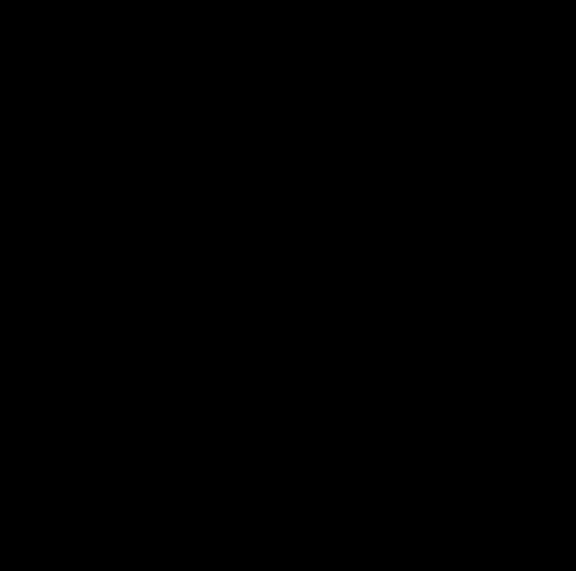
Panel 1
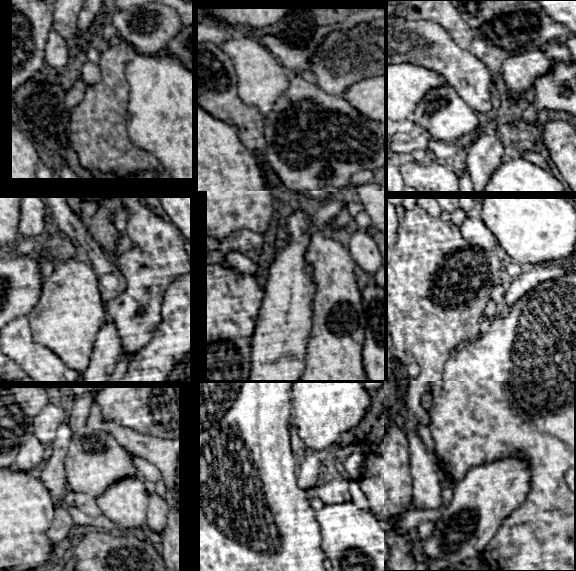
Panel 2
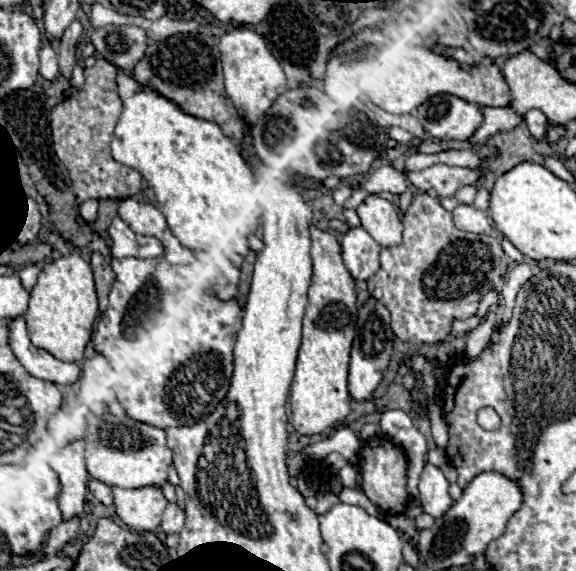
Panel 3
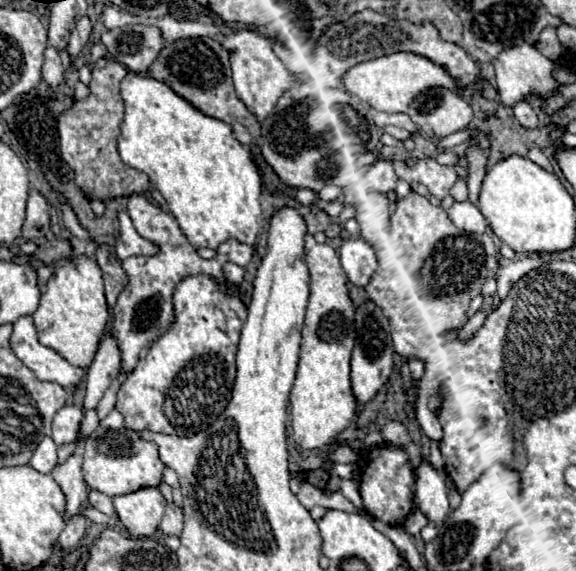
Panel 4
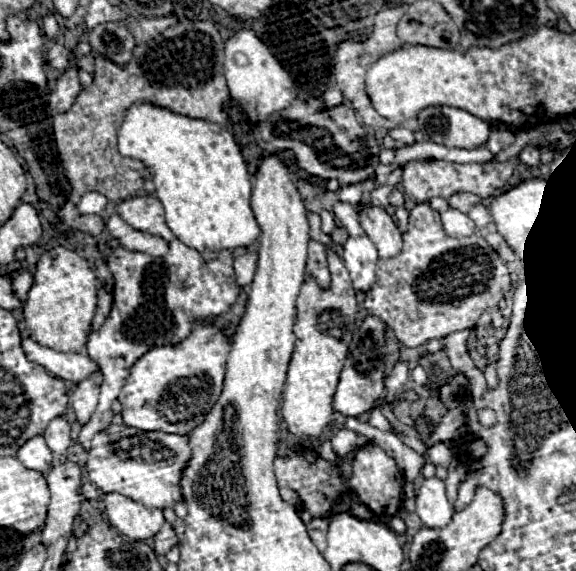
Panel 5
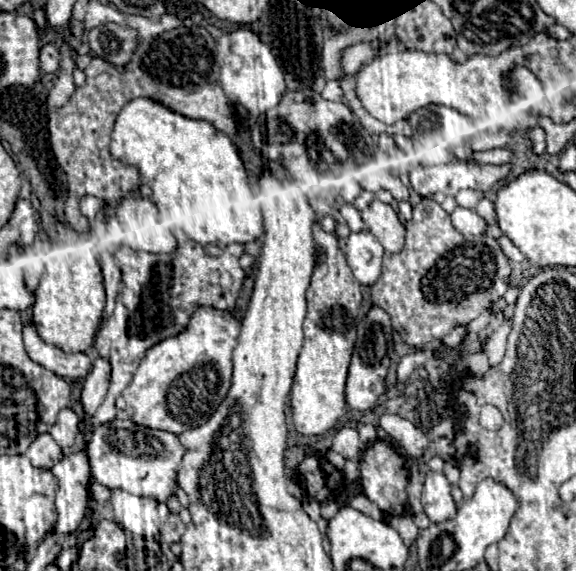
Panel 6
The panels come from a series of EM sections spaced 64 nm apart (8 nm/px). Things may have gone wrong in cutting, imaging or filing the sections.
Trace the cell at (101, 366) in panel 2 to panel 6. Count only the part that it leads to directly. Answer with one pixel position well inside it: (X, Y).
(98, 382)

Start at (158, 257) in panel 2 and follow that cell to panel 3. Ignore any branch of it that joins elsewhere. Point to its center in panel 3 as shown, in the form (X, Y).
(141, 311)

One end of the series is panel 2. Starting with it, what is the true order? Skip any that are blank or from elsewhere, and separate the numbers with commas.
2, 4, 3, 6, 5

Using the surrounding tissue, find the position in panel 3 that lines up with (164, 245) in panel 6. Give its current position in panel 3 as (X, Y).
(155, 252)

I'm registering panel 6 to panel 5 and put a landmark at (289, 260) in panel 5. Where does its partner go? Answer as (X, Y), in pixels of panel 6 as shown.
(295, 258)

